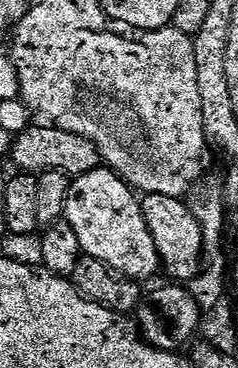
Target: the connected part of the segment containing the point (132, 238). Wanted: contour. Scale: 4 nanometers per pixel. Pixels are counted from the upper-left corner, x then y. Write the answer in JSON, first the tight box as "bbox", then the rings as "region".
{"bbox":[65,169,160,281],"region":[[[100,169],[72,178],[65,221],[76,230],[84,255],[105,261],[105,265],[128,279],[144,281],[150,275],[160,274],[157,245],[143,216],[143,204],[133,188],[114,171]]]}

